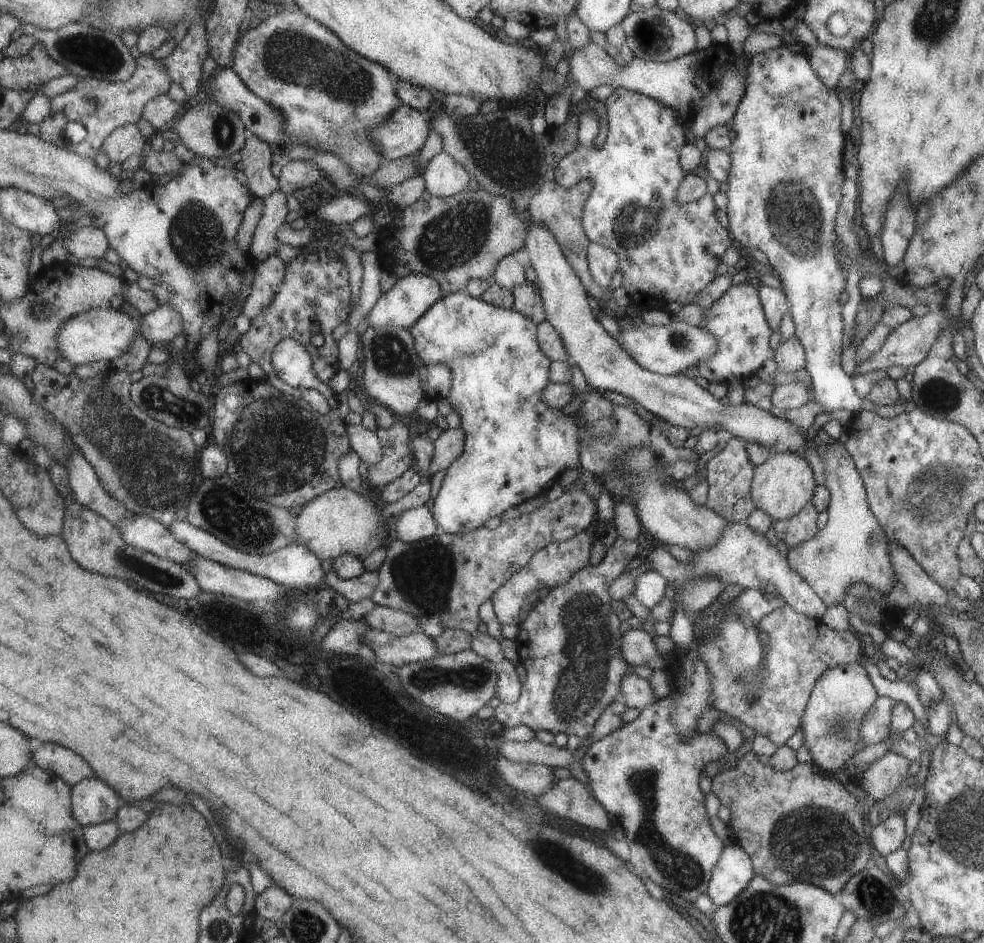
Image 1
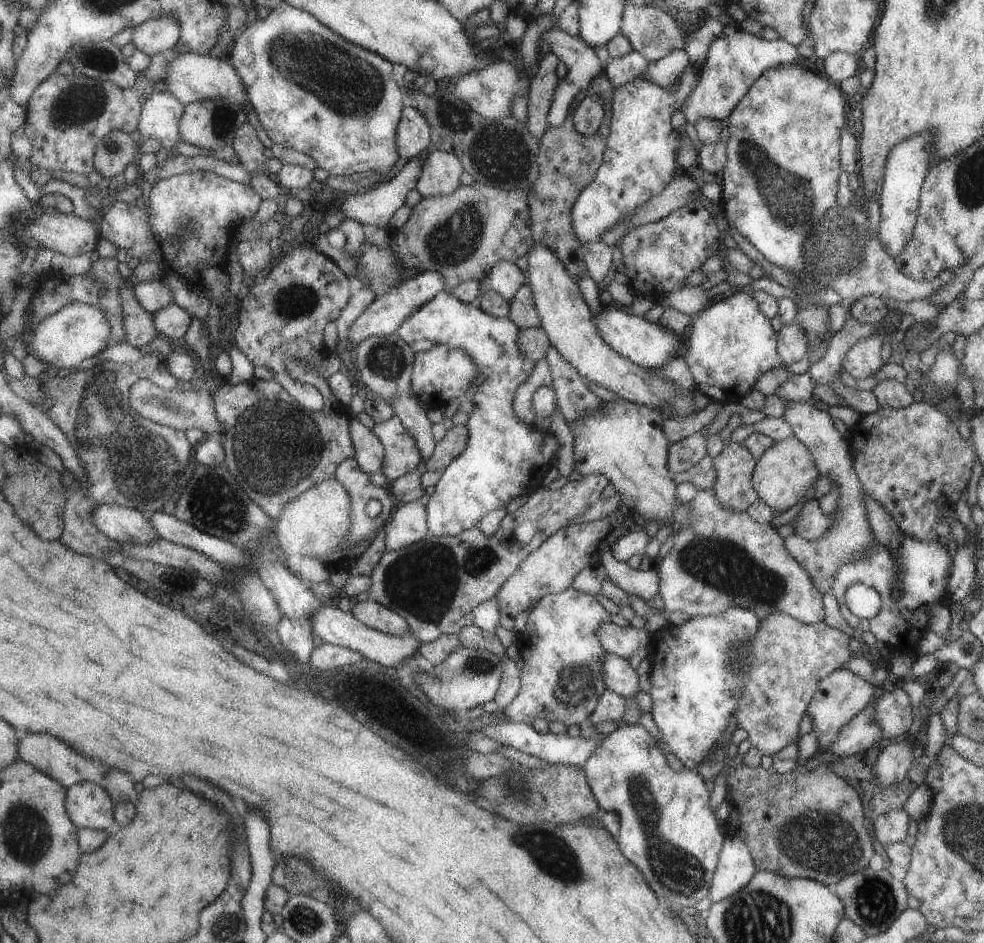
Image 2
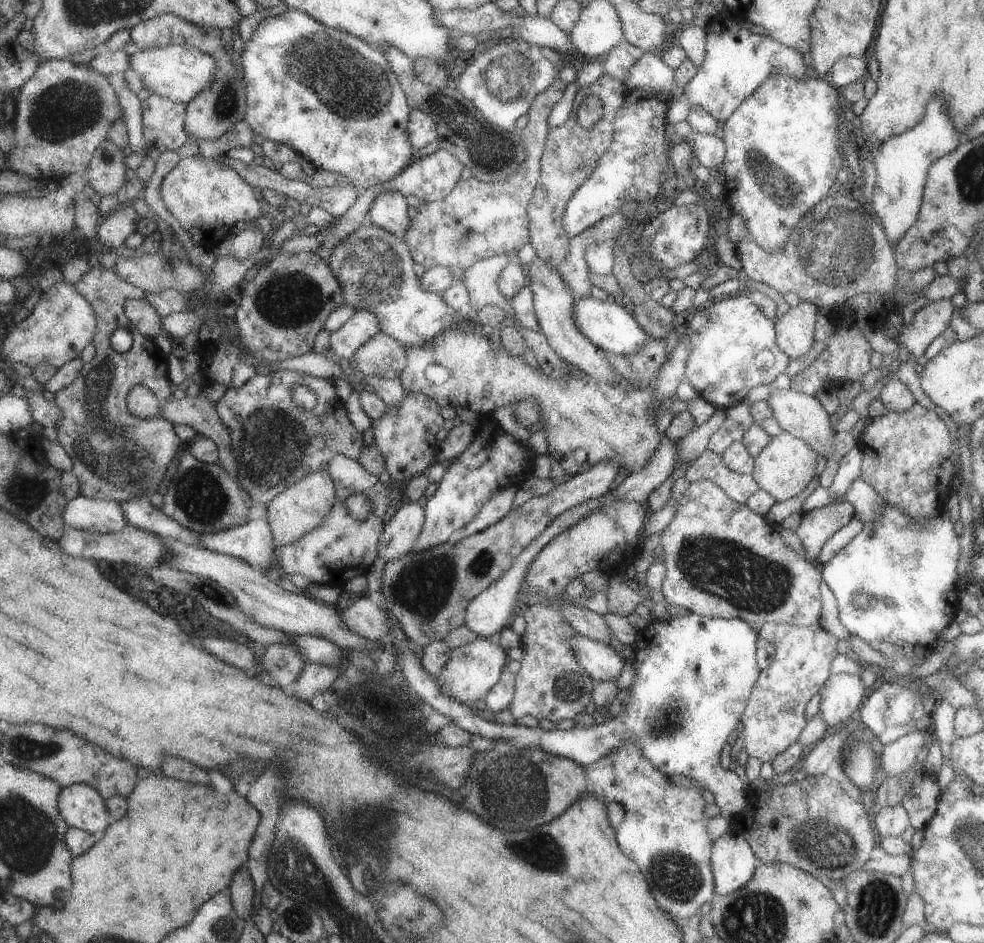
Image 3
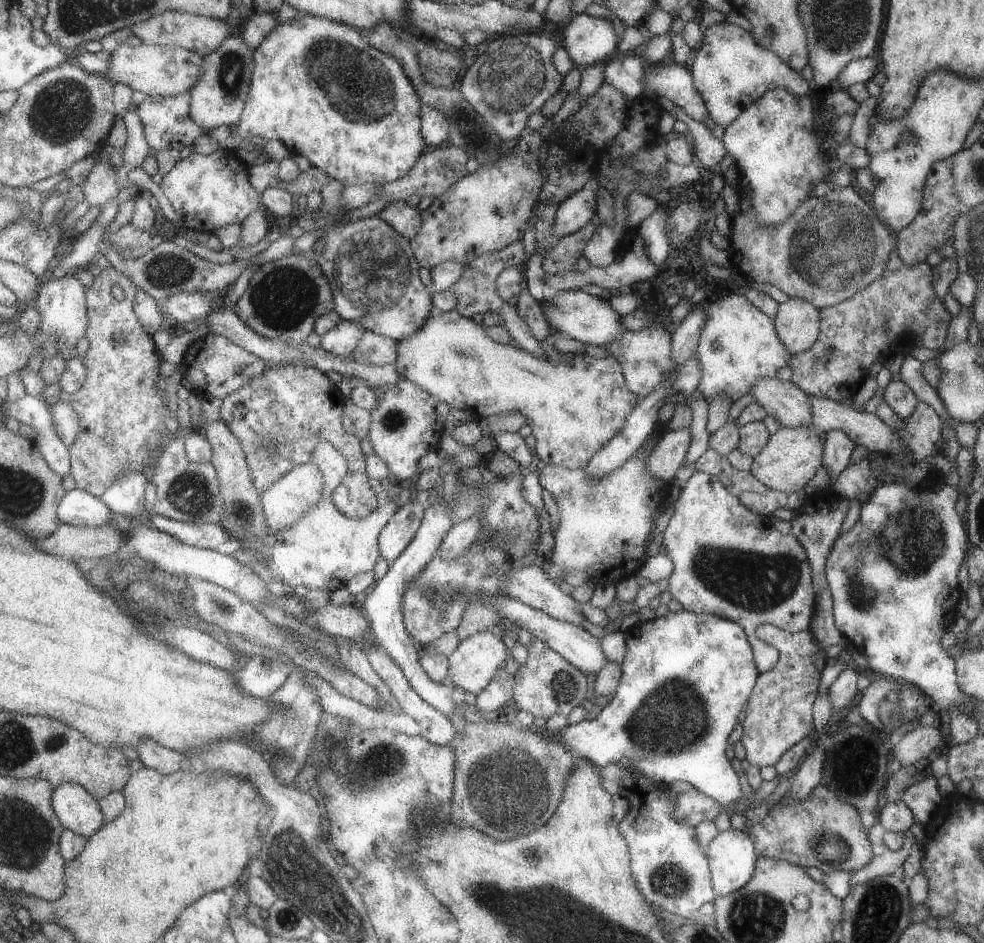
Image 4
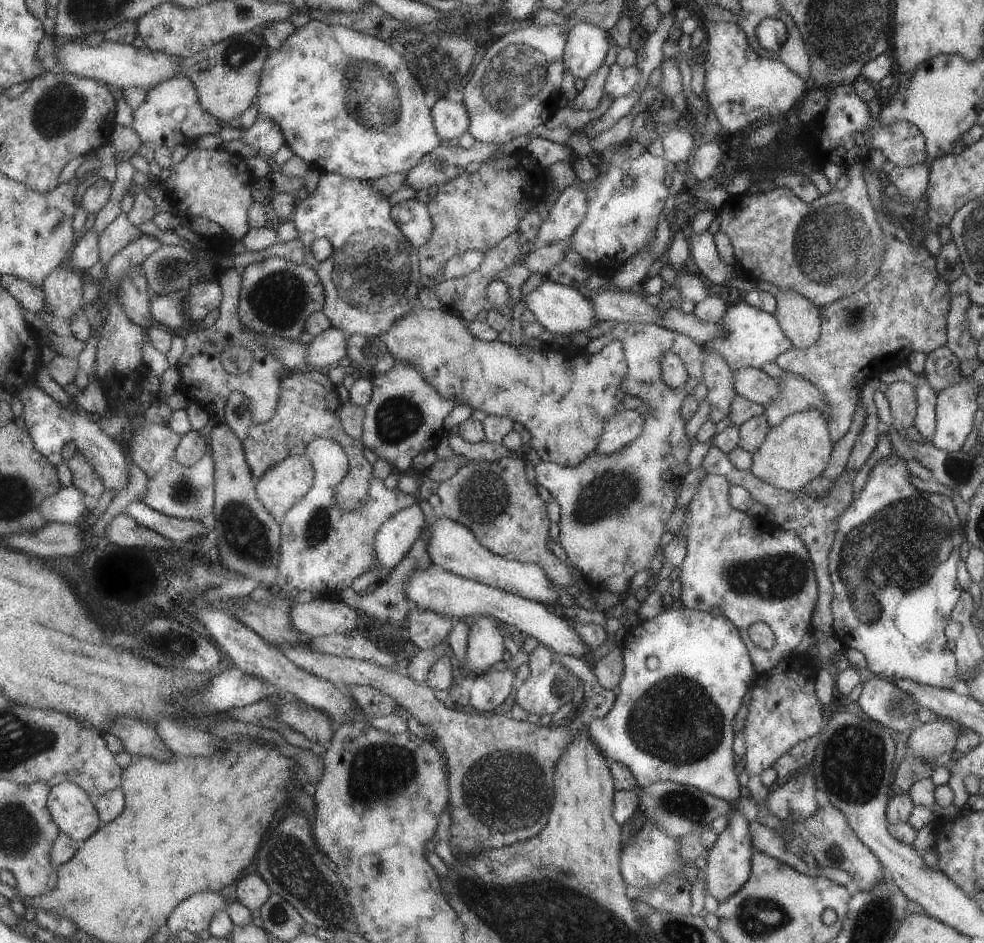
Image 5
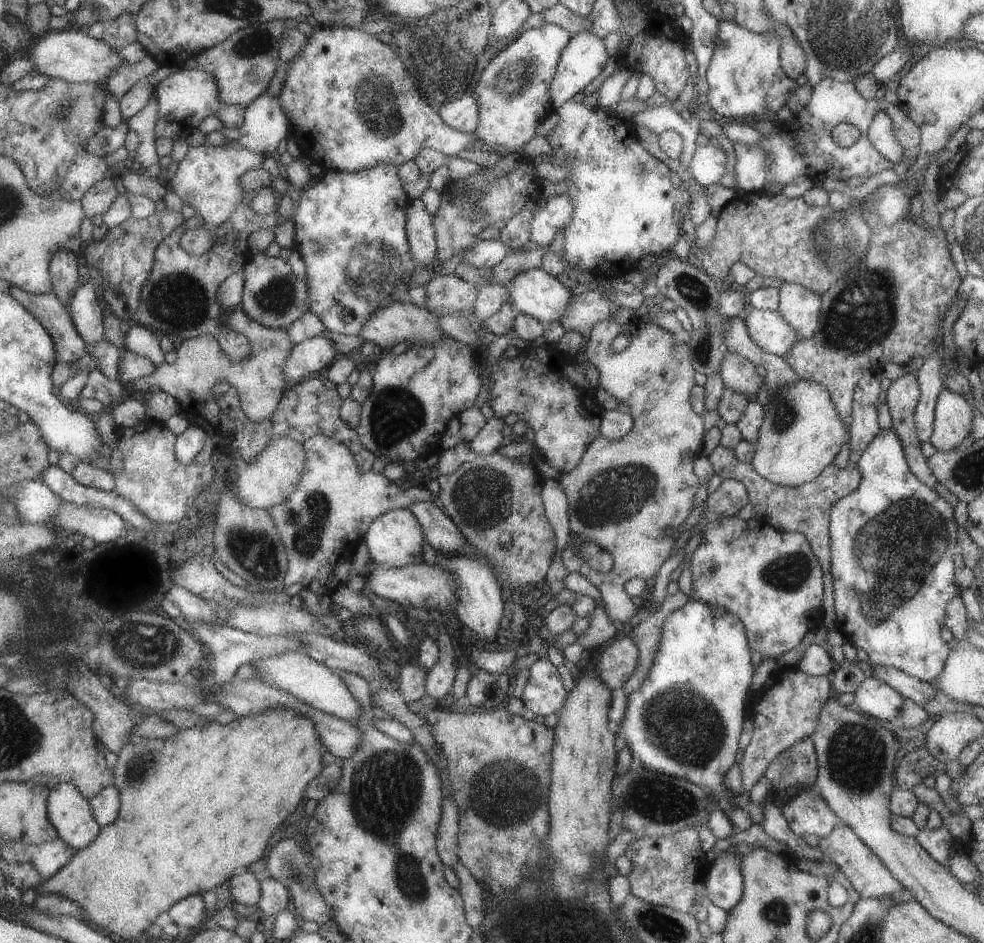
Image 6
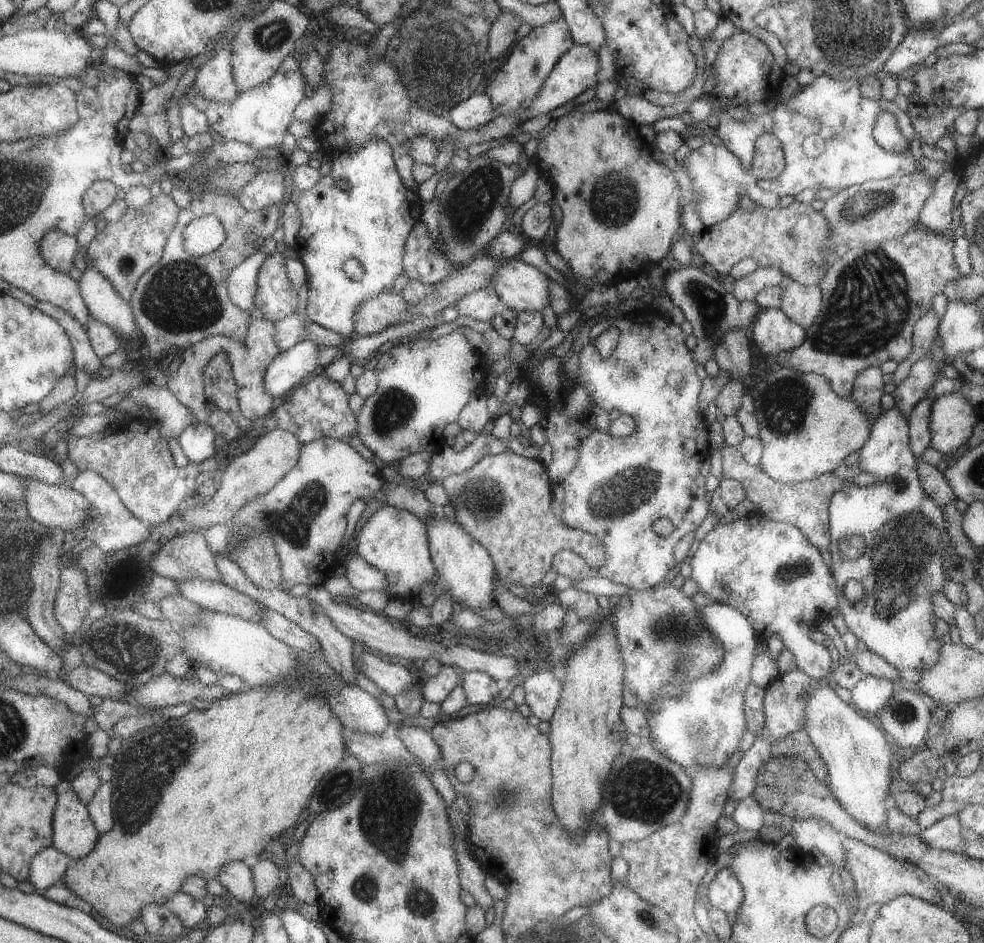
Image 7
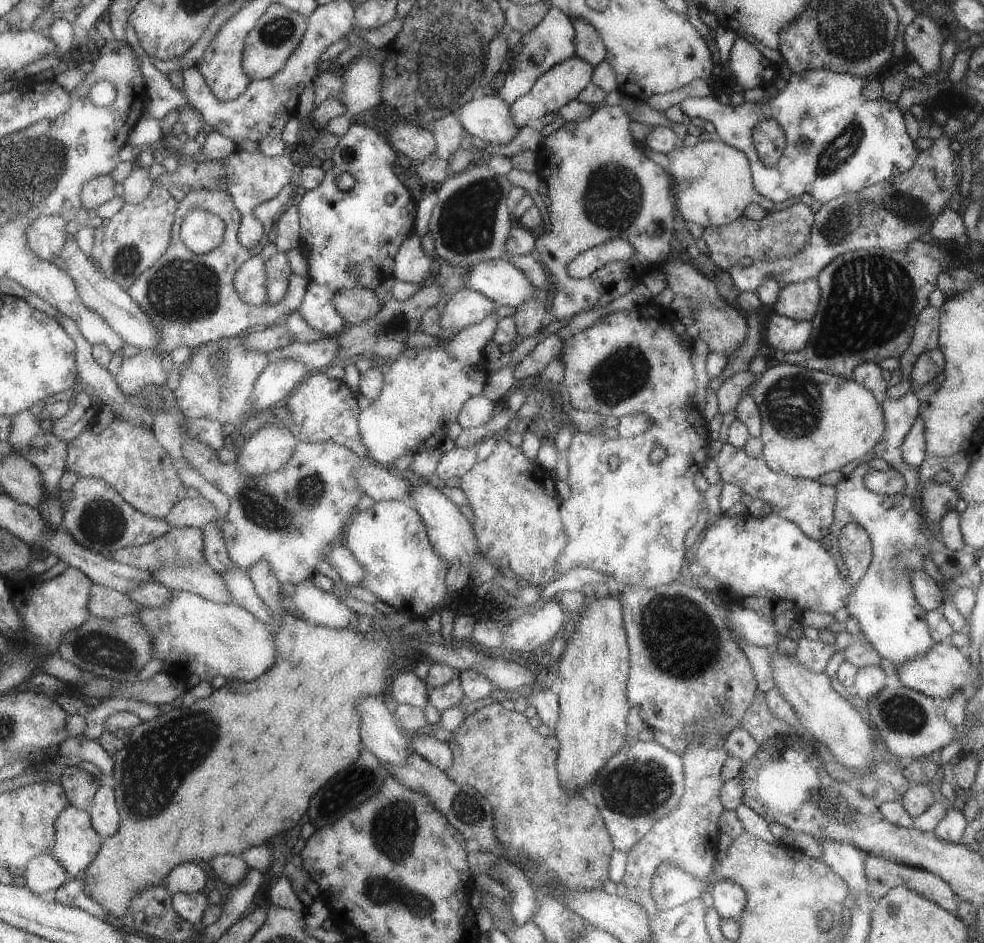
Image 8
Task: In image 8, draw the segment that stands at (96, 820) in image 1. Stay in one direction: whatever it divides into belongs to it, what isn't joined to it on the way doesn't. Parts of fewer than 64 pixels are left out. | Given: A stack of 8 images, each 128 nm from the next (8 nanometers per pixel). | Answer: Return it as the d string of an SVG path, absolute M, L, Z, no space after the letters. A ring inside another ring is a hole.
M69 805L56 820L56 843L52 855L57 857L61 864L64 864L71 878L79 876L96 859L103 844L104 838L93 826L92 816L88 808L81 809Z

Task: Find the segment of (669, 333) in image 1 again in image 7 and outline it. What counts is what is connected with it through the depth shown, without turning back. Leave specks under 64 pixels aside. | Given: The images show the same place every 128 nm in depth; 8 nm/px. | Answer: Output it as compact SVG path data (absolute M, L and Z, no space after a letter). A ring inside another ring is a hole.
M518 258L499 261L500 266L492 275L490 287L500 297L502 307L519 311L531 311L540 313L550 304L549 277L541 270L524 263Z

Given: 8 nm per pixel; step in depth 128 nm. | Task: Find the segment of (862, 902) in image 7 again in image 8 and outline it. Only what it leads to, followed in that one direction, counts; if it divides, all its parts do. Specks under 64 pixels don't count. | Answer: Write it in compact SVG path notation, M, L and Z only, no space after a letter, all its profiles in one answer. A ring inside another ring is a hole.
M863 852L862 854L864 856L863 866L867 881L866 888L871 902L876 902L876 900L881 898L888 890L901 885L912 890L919 896L930 899L933 904L944 908L947 912L953 913L954 915L956 914L959 900L949 888L949 885L936 874L923 869L897 864L880 856L868 855Z

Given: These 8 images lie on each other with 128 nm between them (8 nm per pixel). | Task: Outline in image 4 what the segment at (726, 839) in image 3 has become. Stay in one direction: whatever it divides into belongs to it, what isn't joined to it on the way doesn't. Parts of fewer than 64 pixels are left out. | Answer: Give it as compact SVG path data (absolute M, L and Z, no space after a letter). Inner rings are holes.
M679 610L675 613L667 612L665 616L654 617L647 621L638 621L635 626L631 626L626 632L625 655L620 663L620 678L613 693L608 697L607 704L597 712L593 720L582 720L574 725L566 725L556 734L557 740L569 750L575 759L581 758L595 767L603 767L605 764L629 764L633 766L645 780L668 787L673 781L687 782L704 796L715 800L723 808L729 808L737 800L744 797L741 792L737 774L730 766L730 762L725 757L727 739L729 733L737 724L737 716L743 708L743 704L749 699L751 690L755 685L758 673L753 664L751 648L747 644L747 638L743 630L731 620L709 615L706 613L693 613L692 611ZM721 812L712 822L719 833L709 845L705 848L705 858L709 868L710 888L713 888L714 897L725 896L742 888L751 878L755 862L759 857L754 850L753 842L747 833L738 829L730 828L730 819L732 815L729 812Z

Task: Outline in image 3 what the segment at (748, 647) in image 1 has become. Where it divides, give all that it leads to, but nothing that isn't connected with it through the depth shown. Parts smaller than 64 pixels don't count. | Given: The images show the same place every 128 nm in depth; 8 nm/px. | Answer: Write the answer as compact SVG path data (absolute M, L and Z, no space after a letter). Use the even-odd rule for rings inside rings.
M768 623L756 634L773 646L773 662L758 673L747 705L741 712L738 729L748 758L757 758L763 764L770 763L796 742L805 728L805 706L831 675L829 667L837 655L835 647L838 640L821 630L817 623L807 627Z

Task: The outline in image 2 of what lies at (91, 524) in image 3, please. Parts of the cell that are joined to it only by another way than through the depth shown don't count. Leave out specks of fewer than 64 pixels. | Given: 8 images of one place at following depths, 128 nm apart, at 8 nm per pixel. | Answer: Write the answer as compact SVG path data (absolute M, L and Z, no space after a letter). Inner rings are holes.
M102 503L93 510L93 524L113 541L125 544L149 544L160 538L151 528L147 515L119 504Z

